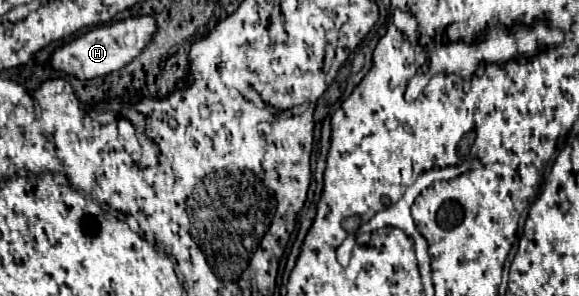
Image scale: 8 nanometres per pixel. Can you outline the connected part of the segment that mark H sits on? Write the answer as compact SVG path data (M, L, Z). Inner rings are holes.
M134 17L112 23L108 27L94 27L84 35L80 35L78 39L58 47L48 59L48 65L54 71L62 71L76 79L94 79L100 75L108 75L130 63L148 45L154 31L156 31L154 17Z

